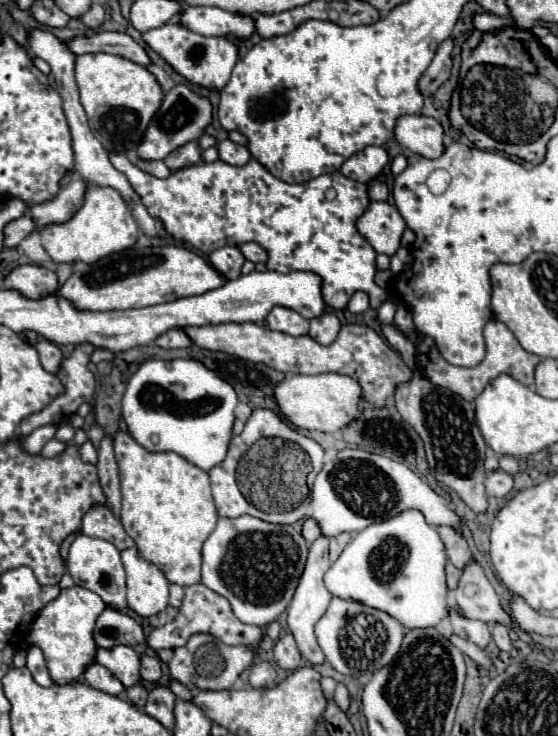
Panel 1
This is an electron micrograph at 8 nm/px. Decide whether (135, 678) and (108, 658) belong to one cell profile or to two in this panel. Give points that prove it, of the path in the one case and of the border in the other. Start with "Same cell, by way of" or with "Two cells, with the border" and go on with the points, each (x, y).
Same cell, by way of (119, 664)

